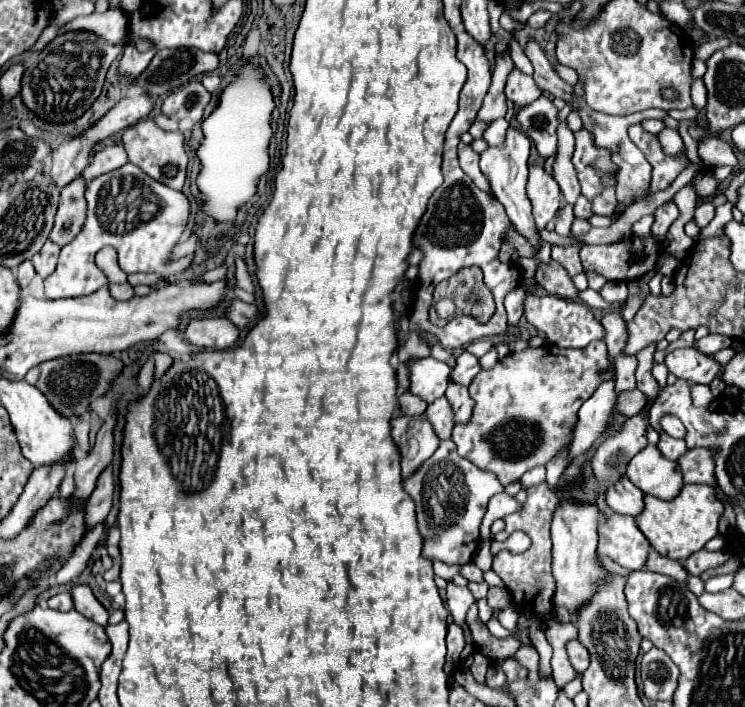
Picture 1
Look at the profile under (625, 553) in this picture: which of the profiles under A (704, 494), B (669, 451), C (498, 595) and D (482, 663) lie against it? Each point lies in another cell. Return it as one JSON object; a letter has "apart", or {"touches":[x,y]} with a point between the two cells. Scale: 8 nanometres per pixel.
{"A":{"touches":[643,533]},"B":"apart","C":"apart","D":"apart"}

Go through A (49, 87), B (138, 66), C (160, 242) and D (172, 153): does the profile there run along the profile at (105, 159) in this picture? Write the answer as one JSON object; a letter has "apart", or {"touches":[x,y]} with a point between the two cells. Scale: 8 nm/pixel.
{"A":"apart","B":"apart","C":{"touches":[106,172]},"D":{"touches":[125,149]}}

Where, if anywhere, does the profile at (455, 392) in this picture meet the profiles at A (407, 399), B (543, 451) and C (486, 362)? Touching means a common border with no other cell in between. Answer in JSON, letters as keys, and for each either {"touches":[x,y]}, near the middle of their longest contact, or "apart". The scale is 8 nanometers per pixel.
{"A":"apart","B":{"touches":[472,408]},"C":"apart"}

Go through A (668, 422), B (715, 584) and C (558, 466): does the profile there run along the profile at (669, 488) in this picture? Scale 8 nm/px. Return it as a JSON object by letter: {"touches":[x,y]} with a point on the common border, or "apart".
{"A":"apart","B":"apart","C":"apart"}

